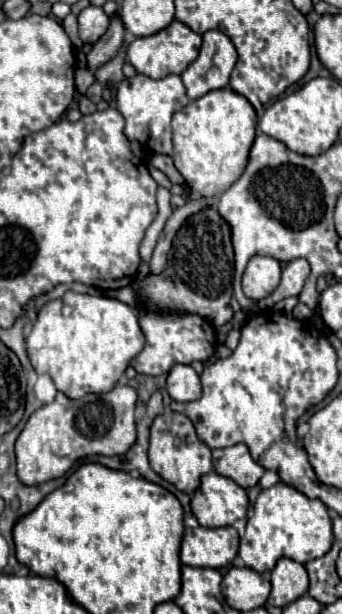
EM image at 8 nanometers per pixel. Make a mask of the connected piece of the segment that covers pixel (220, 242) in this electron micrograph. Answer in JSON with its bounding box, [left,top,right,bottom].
[108,207,234,327]

